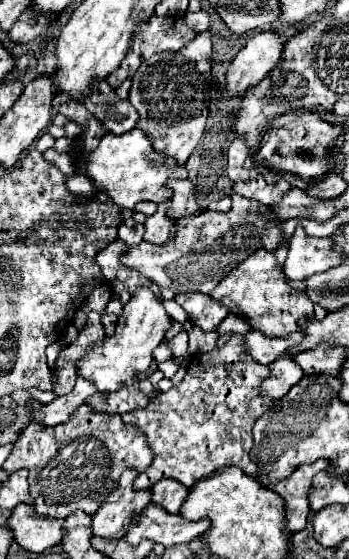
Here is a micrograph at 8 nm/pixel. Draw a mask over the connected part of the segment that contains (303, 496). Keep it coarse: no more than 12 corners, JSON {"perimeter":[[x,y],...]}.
{"perimeter":[[328,460],[302,464],[268,486],[286,502],[286,528],[300,532],[310,514],[308,486]]}

